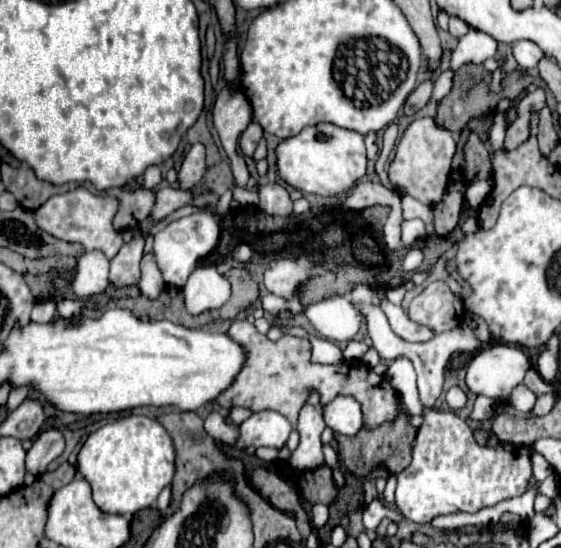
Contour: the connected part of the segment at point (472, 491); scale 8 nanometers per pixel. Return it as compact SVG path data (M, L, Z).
M432 406L424 408L422 418L424 422L418 428L418 436L412 448L412 462L406 470L398 474L398 486L396 486L396 506L406 520L416 524L428 524L436 516L444 516L444 514L478 512L502 500L522 496L526 490L530 490L532 452L528 446L502 444L502 442L498 446L480 446L474 440L474 430L468 426L466 420L462 420L454 412L434 410Z

